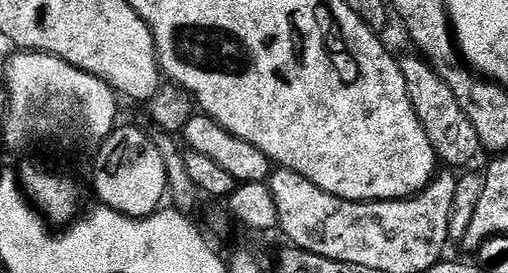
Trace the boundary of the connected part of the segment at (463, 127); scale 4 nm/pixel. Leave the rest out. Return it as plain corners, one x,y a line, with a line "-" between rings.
419,55
403,57
400,60
402,78
406,78
406,90
410,94
410,102
414,106
414,114
418,114
418,122
422,122
422,130
426,130
426,138
430,138
430,146
434,146
437,161
444,160
449,169
464,170
476,155
481,155
478,130
474,130
474,122
466,118
462,106
458,106
458,98
454,98
454,90
438,78
438,74

